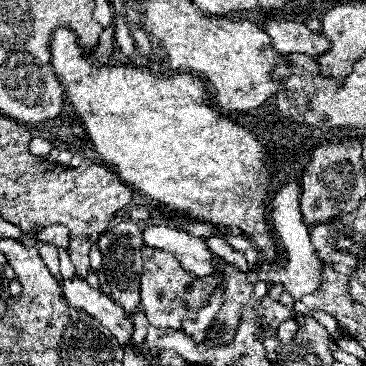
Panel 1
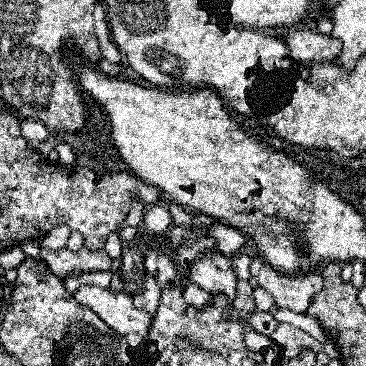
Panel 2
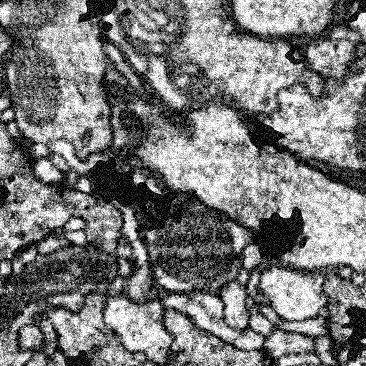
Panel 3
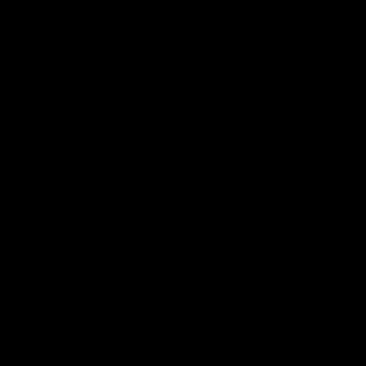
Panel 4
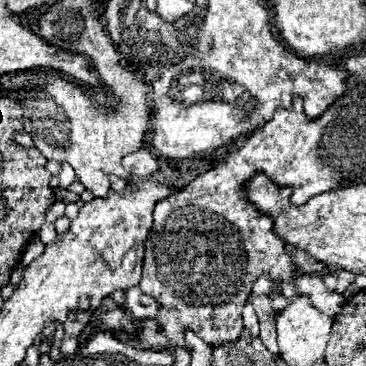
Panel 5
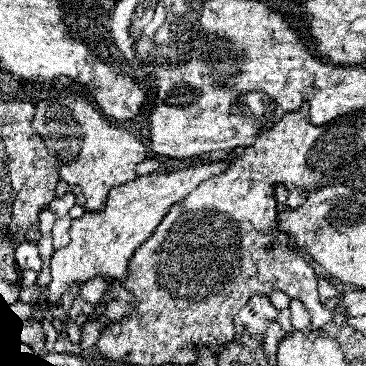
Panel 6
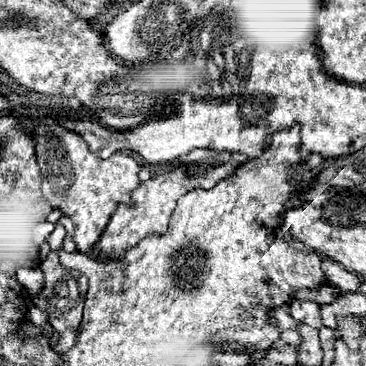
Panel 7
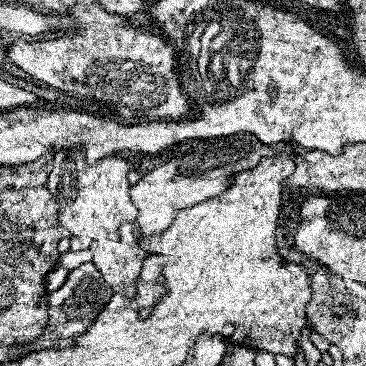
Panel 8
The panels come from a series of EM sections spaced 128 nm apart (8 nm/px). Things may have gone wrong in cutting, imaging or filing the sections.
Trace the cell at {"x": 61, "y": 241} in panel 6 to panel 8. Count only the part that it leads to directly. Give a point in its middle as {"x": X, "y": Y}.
{"x": 240, "y": 273}

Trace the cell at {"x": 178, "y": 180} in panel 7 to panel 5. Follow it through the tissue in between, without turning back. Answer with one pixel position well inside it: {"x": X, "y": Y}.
{"x": 105, "y": 249}

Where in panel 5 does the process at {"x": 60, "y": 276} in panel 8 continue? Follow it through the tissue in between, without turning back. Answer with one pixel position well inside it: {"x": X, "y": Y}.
{"x": 36, "y": 248}

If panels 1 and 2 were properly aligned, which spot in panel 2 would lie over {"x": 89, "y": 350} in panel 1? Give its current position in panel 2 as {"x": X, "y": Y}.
{"x": 89, "y": 344}

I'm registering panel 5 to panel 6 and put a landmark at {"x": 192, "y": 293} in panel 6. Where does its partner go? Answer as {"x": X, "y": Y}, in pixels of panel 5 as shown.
{"x": 203, "y": 298}

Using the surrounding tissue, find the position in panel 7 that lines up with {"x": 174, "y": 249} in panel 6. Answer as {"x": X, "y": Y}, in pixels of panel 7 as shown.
{"x": 168, "y": 253}

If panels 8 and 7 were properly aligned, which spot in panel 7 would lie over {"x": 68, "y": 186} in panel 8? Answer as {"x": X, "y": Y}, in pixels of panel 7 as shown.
{"x": 67, "y": 194}

